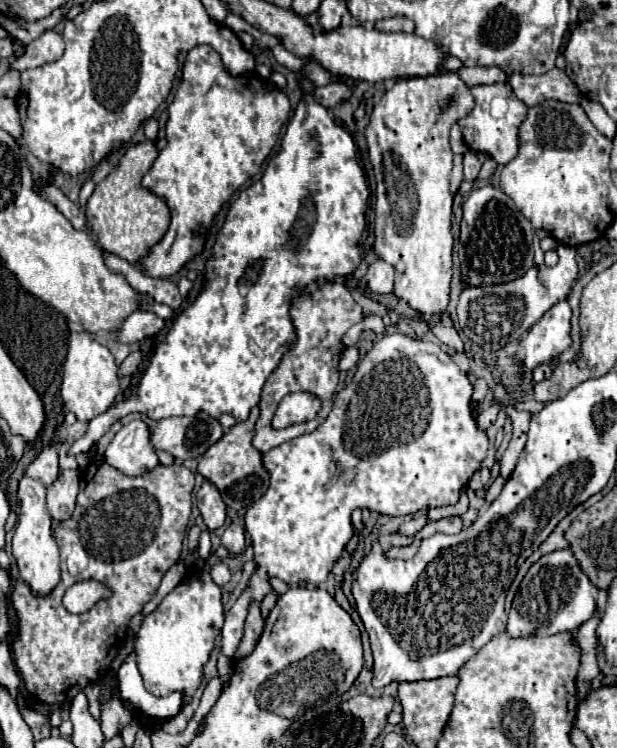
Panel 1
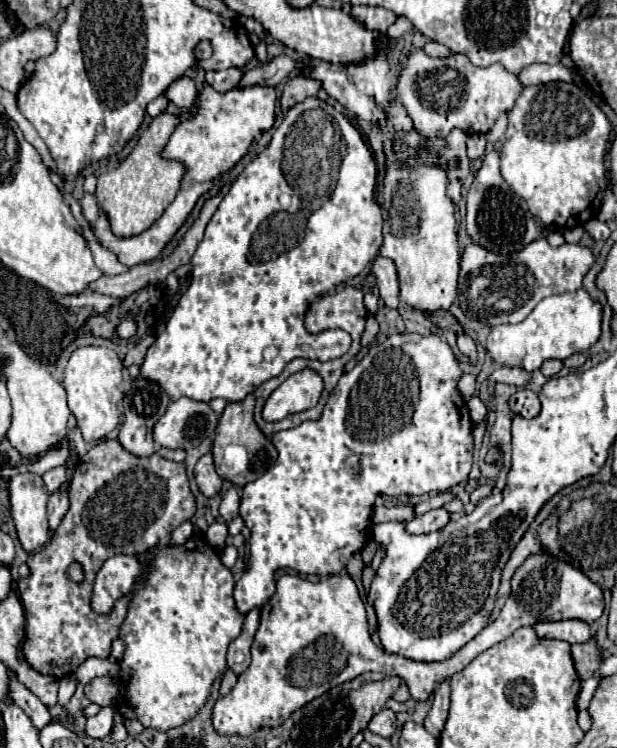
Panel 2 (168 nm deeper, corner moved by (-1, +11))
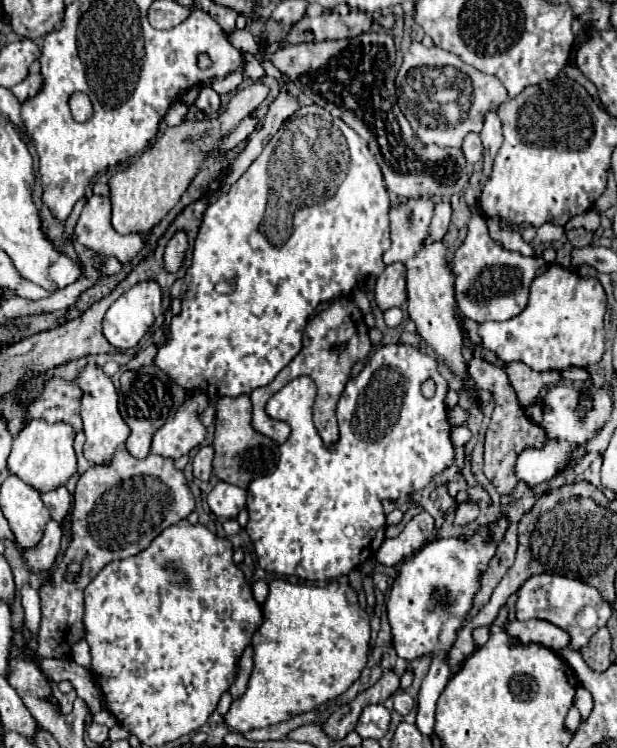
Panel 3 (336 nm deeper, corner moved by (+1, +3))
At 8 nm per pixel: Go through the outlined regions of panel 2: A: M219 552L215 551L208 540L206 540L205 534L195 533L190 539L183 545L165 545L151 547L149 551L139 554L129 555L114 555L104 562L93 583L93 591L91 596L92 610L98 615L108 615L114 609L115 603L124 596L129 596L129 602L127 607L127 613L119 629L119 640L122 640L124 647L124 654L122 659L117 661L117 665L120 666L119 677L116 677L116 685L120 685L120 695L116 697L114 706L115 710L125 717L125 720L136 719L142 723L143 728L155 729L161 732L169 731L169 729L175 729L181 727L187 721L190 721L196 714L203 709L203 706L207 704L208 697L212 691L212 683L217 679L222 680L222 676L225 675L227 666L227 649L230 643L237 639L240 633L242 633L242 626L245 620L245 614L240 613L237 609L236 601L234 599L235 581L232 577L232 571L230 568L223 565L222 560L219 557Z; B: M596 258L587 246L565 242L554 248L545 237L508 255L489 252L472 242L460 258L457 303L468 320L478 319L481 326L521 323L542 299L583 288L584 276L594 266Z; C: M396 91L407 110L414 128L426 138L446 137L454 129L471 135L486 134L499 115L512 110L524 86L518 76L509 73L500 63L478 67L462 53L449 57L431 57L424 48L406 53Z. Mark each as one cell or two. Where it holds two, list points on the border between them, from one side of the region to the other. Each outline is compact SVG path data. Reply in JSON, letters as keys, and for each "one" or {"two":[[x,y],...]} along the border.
{"A":"one","B":"one","C":"one"}

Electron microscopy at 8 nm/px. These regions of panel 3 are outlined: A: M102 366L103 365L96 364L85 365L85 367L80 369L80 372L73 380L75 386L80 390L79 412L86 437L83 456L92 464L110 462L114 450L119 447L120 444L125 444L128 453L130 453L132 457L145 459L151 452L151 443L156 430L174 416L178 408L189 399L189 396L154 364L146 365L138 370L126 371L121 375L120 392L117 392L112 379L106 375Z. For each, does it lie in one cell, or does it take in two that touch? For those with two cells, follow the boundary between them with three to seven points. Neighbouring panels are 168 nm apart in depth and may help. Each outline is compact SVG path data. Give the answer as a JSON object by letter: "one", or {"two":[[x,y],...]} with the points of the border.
{"A":{"two":[[119,392],[117,403],[119,415],[129,428],[129,435],[125,439],[125,443]]}}

